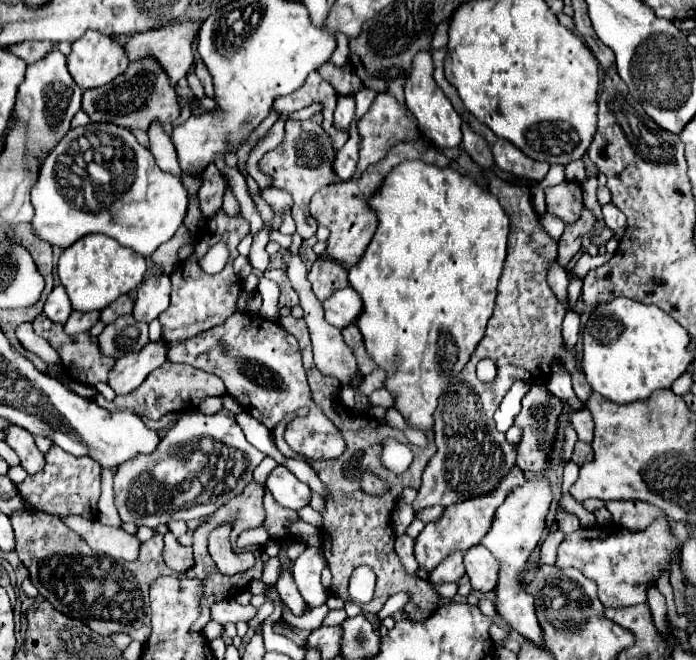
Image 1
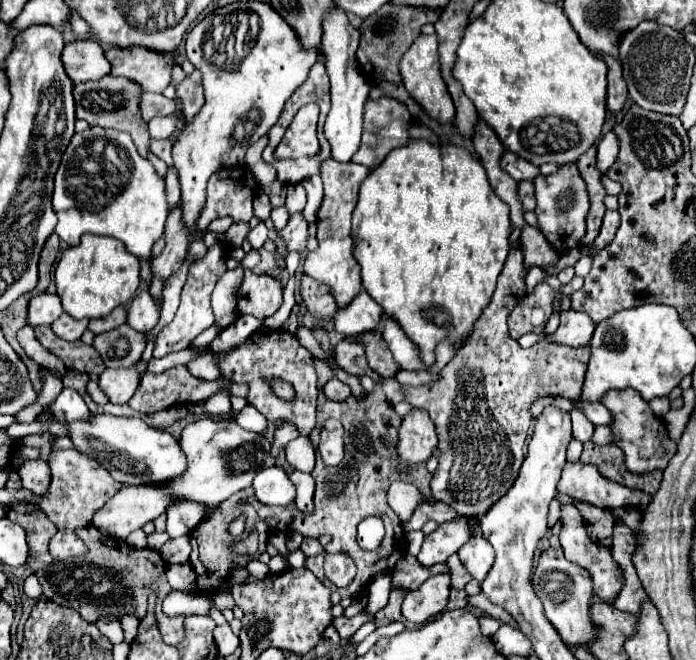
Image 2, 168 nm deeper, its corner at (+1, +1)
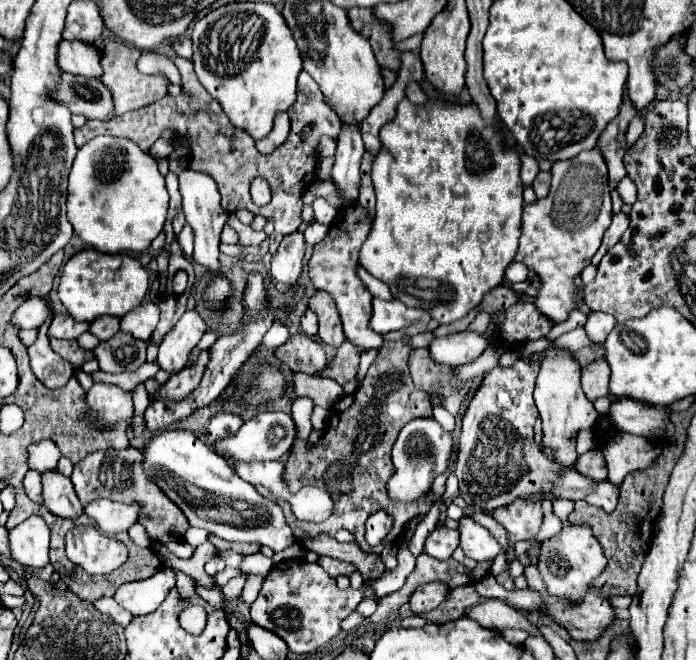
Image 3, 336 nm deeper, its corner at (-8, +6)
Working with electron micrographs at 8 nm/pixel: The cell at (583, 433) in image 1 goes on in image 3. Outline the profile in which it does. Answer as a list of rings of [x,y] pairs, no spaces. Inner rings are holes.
[[[614,433],[606,439],[602,453],[608,465],[608,481],[614,487],[622,485],[622,479],[638,469],[650,467],[660,453],[660,445],[648,439],[640,439],[638,435]]]

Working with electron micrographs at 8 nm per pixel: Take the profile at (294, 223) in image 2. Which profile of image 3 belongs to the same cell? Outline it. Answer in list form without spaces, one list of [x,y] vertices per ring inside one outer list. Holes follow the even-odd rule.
[[[300,231],[284,235],[276,255],[272,257],[270,275],[278,283],[296,285],[296,281],[300,277],[300,271],[302,271],[304,249],[306,249],[306,241],[304,241],[304,235]]]

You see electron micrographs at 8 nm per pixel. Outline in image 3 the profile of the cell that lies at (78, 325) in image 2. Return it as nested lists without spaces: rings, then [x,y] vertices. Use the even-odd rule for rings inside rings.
[[[60,313],[60,315],[54,315],[48,335],[58,339],[78,339],[84,331],[88,331],[88,327],[90,323],[78,323],[68,313]]]

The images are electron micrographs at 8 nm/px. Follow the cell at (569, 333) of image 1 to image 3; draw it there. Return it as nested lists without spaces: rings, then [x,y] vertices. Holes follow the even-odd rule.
[[[588,313],[588,319],[584,323],[584,331],[586,335],[594,341],[594,343],[604,343],[604,339],[608,337],[608,331],[616,325],[616,319],[610,317],[608,313]]]

